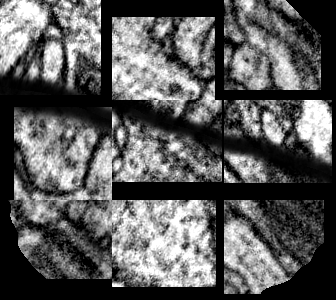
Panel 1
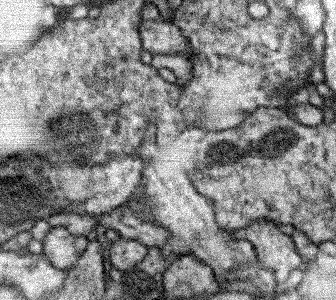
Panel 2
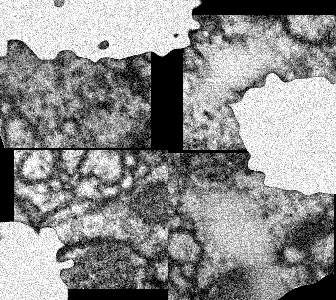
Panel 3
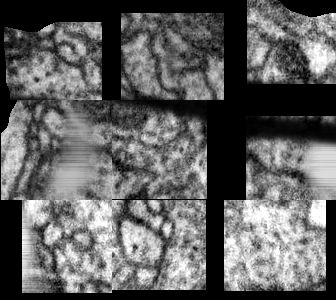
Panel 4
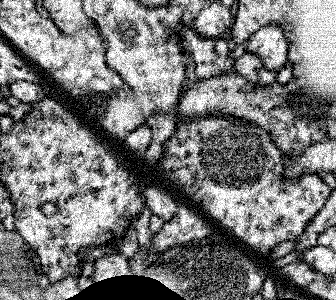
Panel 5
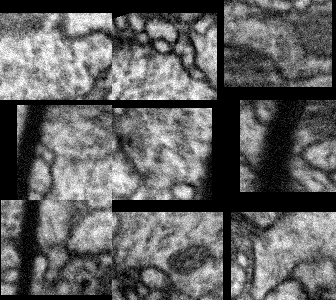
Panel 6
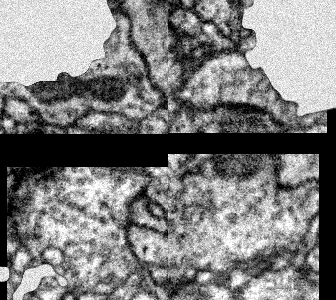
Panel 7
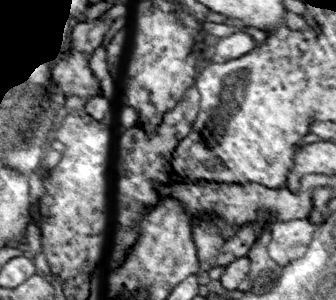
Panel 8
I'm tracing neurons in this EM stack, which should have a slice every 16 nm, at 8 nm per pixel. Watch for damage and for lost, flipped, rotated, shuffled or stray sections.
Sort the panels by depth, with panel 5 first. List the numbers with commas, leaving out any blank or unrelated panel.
5, 3, 6, 2, 7, 4, 8, 1

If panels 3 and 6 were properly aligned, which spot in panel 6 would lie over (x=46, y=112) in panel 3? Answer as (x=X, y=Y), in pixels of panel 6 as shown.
(x=160, y=168)

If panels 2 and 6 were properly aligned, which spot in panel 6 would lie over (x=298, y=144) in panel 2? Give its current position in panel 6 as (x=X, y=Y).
(x=171, y=252)

